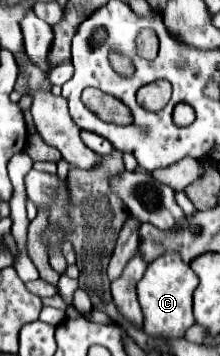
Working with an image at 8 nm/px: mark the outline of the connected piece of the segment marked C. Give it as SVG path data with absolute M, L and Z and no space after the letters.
M167 253L157 257L153 263L149 263L143 279L137 285L139 303L145 315L143 331L149 337L159 339L179 339L185 337L185 331L195 323L193 309L191 309L191 297L197 287L197 275L193 275L193 269L181 261L177 253Z

